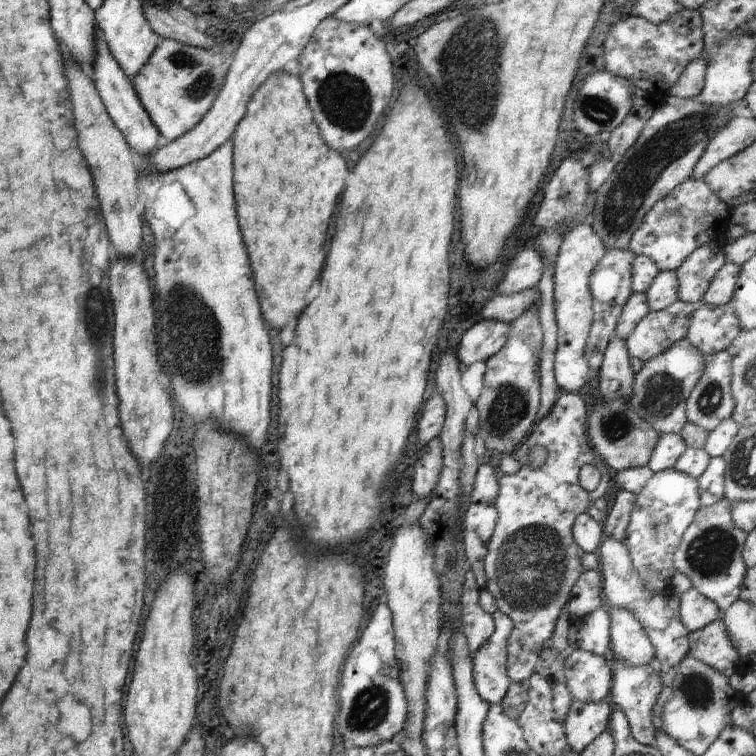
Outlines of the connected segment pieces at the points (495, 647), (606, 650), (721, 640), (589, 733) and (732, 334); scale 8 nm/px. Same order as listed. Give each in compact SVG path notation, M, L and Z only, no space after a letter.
M499 610L491 615L495 629L492 636L480 646L480 650L472 655L472 672L480 698L488 704L501 704L512 683L507 674L507 646L512 620Z
M598 607L592 614L571 622L567 634L569 652L583 650L609 657L611 651L611 618L609 612Z
M721 617L708 626L689 633L689 655L730 678L736 672L739 654L732 646Z
M609 698L600 702L572 702L570 712L563 722L569 747L581 753L600 734L610 729L610 715L614 709Z
M703 304L691 316L685 339L703 355L708 355L727 350L740 331L740 324L728 305Z

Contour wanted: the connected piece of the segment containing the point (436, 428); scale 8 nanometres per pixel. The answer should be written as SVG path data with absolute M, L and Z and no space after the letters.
M434 394L422 408L418 420L418 438L428 444L438 438L446 420L446 402L441 394Z

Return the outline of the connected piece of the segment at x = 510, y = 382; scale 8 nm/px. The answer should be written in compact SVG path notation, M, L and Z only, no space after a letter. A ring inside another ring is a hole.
M539 306L528 308L520 318L510 324L510 334L506 338L504 348L492 358L485 360L487 371L484 373L484 388L482 388L475 405L478 410L480 436L484 440L487 453L501 452L512 453L531 432L538 420L537 412L541 403L541 370L540 370L540 349L543 343L542 326L539 322Z

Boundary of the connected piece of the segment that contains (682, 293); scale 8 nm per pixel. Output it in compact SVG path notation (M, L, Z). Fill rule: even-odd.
M723 241L697 248L677 270L679 300L689 303L701 302L710 282L726 263Z

